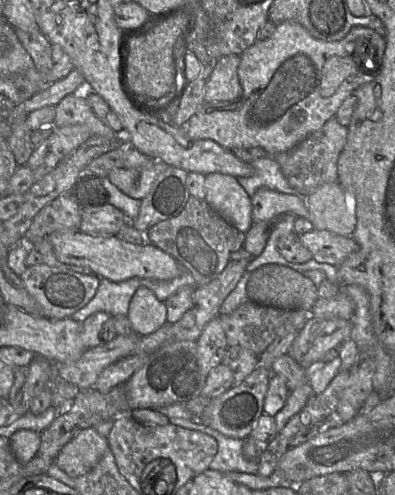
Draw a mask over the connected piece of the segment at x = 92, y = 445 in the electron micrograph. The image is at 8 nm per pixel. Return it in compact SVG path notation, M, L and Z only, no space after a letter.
M94 427L81 429L62 448L54 464L70 477L89 473L109 450L108 439Z

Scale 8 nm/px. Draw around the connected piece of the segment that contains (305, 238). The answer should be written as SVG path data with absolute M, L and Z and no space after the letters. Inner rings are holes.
M313 229L300 235L301 243L320 263L339 266L358 247L352 236L341 236L327 230Z

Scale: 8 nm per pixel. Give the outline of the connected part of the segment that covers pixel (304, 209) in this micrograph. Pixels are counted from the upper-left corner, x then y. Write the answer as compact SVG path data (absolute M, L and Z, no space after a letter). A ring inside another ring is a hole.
M260 188L252 197L251 202L254 223L274 221L276 218L288 213L310 220L306 197L301 195Z

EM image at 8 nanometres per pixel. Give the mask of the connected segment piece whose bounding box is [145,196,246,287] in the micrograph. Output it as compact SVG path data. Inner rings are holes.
M190 196L176 216L160 221L146 233L147 242L170 254L194 279L196 287L214 280L227 266L231 255L244 245L246 234L232 225L205 199Z

